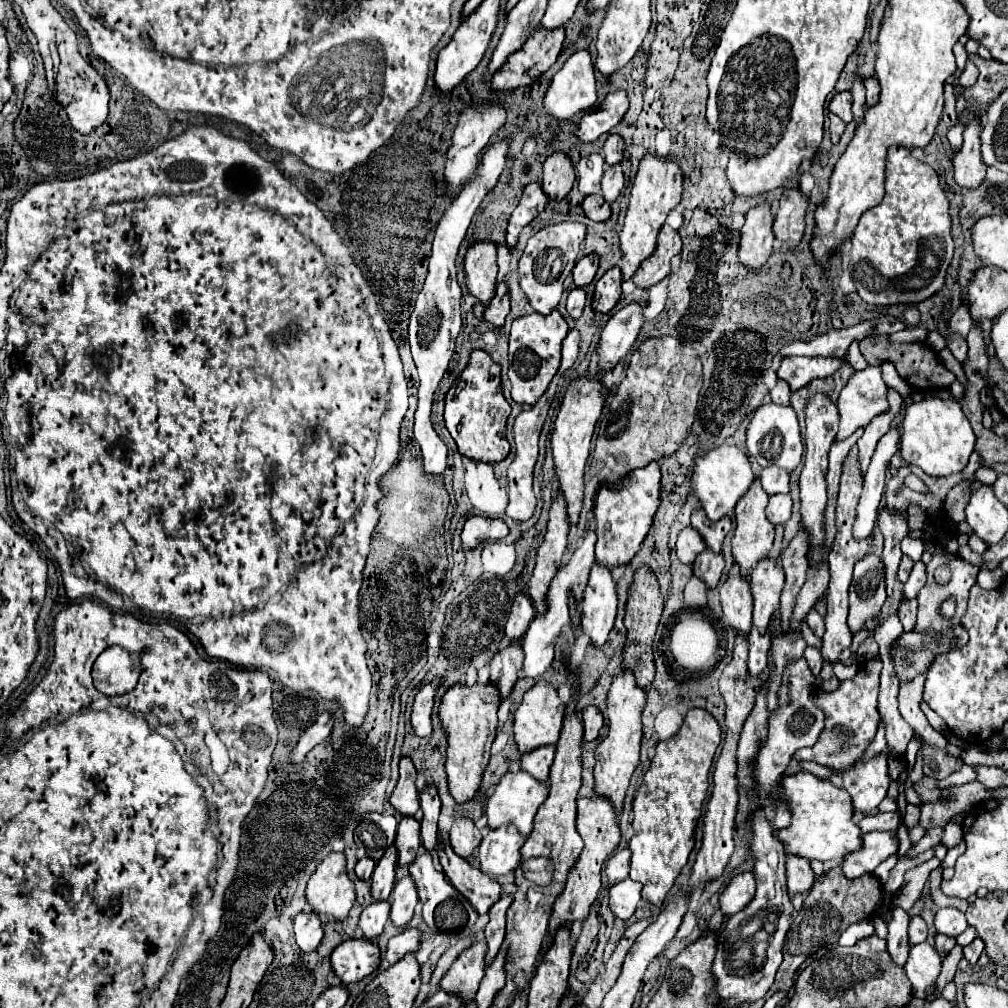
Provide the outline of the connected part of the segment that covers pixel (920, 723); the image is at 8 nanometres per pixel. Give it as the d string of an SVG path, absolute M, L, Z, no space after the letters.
M919 675L917 679L909 681L907 685L903 685L899 689L899 711L901 711L903 719L913 727L913 731L919 731L919 735L925 737L929 743L945 749L947 739L929 725L929 721L925 719L925 715L919 707L923 701L923 681L925 681L925 675Z

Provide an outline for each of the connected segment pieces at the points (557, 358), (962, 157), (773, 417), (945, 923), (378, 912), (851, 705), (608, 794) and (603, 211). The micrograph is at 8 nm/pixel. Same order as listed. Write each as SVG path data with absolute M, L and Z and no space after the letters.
M555 309L551 315L543 317L537 313L519 317L513 321L509 333L509 381L511 399L519 405L533 405L547 391L553 375L561 365L561 341L565 339L569 327L565 319Z
M973 119L973 123L969 123L963 133L965 141L963 141L961 151L953 157L955 181L967 189L977 189L985 179L987 167L985 167L985 163L981 163L979 133L981 133L981 121Z
M775 403L761 405L755 411L747 429L747 451L749 451L749 457L759 463L759 467L777 465L791 473L801 463L801 455L803 455L803 441L801 441L795 409L775 405Z
M953 907L939 909L935 915L935 929L937 929L937 933L945 933L951 937L961 935L967 929L965 913L961 913L959 909L953 909Z
M373 901L363 909L359 927L363 929L363 935L367 939L375 939L377 935L381 935L385 923L389 921L389 907L389 901Z
M869 659L859 665L859 671L853 679L841 681L837 691L825 693L817 689L813 693L813 701L817 703L817 707L825 711L825 729L819 735L819 741L813 747L799 749L795 753L795 759L815 761L821 765L829 765L833 769L845 769L855 765L855 761L863 755L865 747L873 741L879 727L879 715L877 715L879 673L881 673L881 661Z
M621 671L617 677L613 677L609 695L607 695L607 715L609 715L609 735L603 739L603 743L597 747L595 757L595 793L609 799L615 807L615 813L621 813L623 799L629 787L629 779L639 765L639 743L643 737L641 729L641 711L645 707L647 693L637 687L633 673Z
M587 195L583 201L583 211L591 221L607 221L611 215L609 203L605 203L601 195Z

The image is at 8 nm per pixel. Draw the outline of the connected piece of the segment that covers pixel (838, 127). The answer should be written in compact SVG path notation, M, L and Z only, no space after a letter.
M829 113L829 121L831 121L831 141L839 143L841 135L843 135L843 129L845 129L845 123L833 113Z

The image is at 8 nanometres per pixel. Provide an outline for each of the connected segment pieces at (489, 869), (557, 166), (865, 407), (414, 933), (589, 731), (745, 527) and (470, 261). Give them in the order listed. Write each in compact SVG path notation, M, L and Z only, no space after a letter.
M501 825L491 829L477 849L479 867L483 873L497 877L517 869L521 857L519 849L525 843L525 837L515 825Z
M553 153L543 163L541 187L549 199L563 199L575 181L575 167L565 153Z
M865 367L863 371L855 371L841 389L837 401L841 421L835 441L847 439L859 427L869 425L873 417L889 411L887 391L889 387L881 379L881 367Z
M405 929L403 933L399 933L393 939L389 939L387 953L385 953L387 961L393 965L393 963L401 961L407 953L417 953L421 941L423 941L421 929Z
M587 707L583 711L583 727L585 727L585 735L583 741L595 741L599 737L599 731L603 727L603 715L597 707Z
M755 479L735 507L737 529L733 535L733 557L743 575L749 575L751 567L767 557L773 545L773 525L765 517L767 501L769 495L763 491L759 479Z
M489 241L471 245L465 255L465 283L469 293L477 301L489 303L495 295L495 281L497 281L497 247Z

